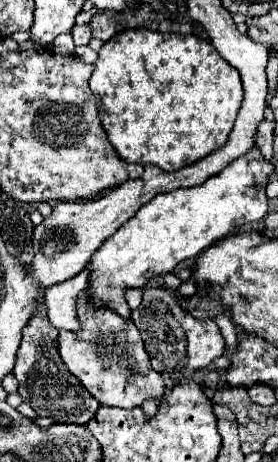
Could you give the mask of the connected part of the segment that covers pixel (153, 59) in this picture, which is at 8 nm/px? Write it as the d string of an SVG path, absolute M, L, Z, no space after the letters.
M127 30L123 34L117 34L113 40L105 42L103 48L97 54L99 54L99 58L95 62L95 70L91 74L89 86L91 86L91 92L95 94L95 98L99 100L101 126L103 126L111 146L117 150L117 154L125 162L153 164L153 166L159 166L165 172L171 172L171 170L179 170L181 166L189 166L189 164L205 158L215 148L219 148L219 146L223 146L227 142L227 136L229 136L229 132L233 128L233 122L235 122L235 116L237 116L237 112L241 108L241 98L243 98L241 78L239 78L237 70L233 70L233 66L229 66L207 40L201 40L201 38L193 36L193 34L191 36L177 36L177 34L161 34L161 32L153 32L153 30Z

